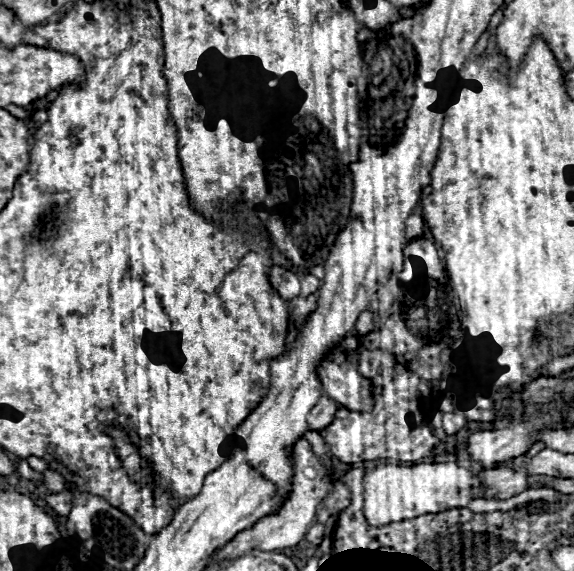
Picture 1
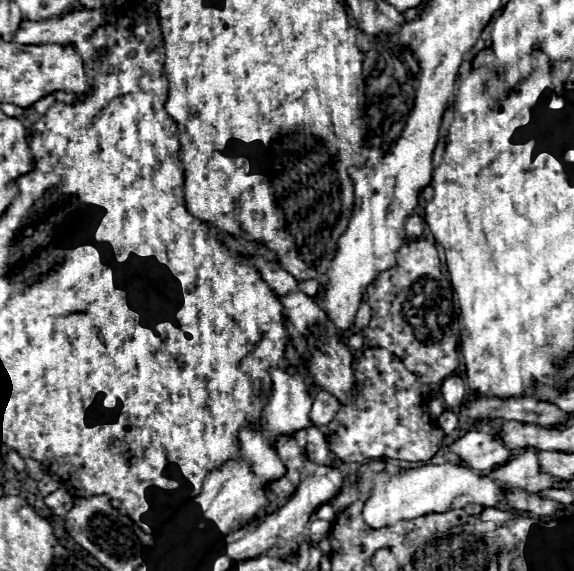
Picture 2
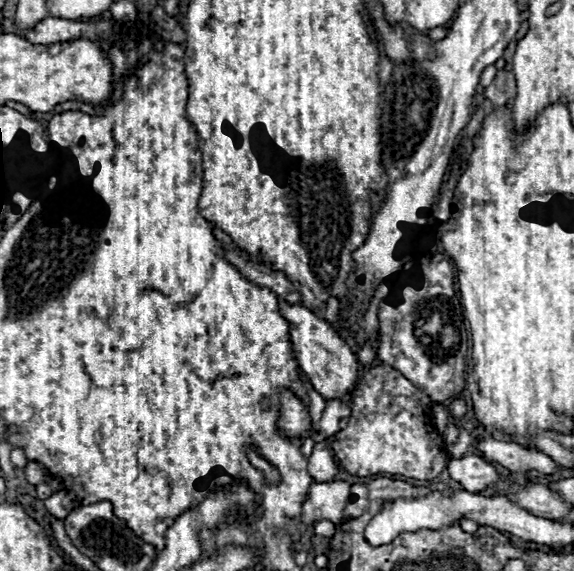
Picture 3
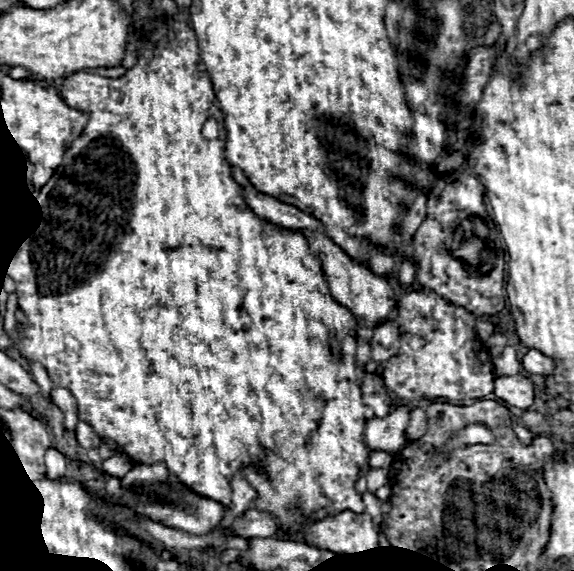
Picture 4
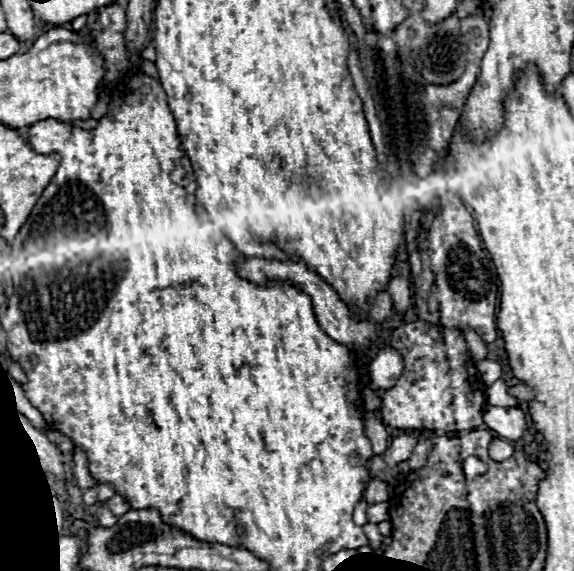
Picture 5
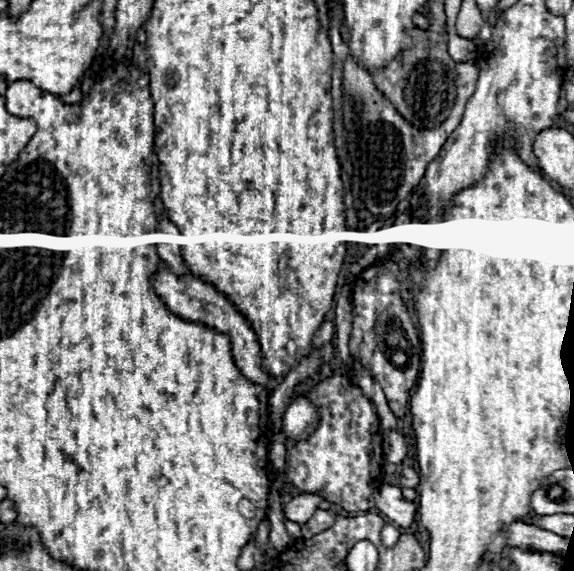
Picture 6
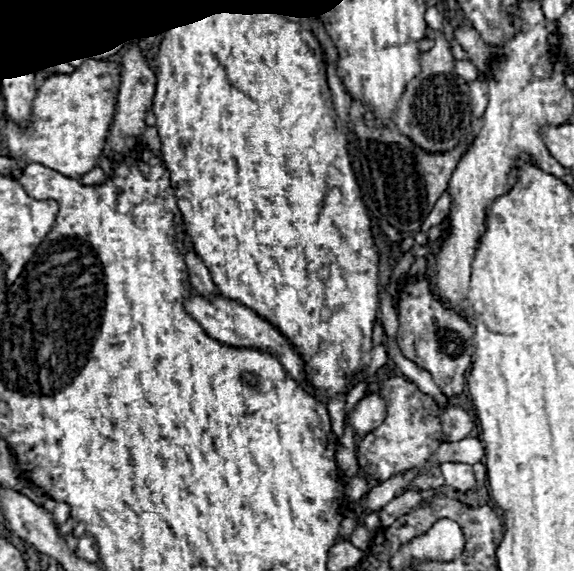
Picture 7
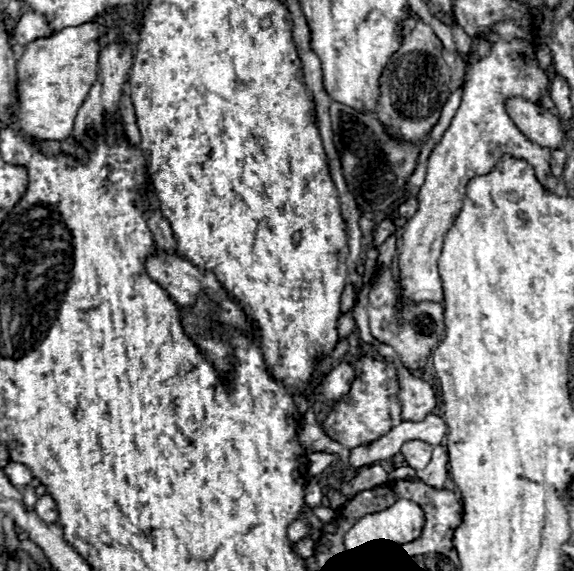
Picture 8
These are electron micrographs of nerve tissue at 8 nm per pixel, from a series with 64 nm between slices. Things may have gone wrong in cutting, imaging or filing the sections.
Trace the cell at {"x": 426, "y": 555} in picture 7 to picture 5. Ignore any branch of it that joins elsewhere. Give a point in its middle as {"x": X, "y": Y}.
{"x": 473, "y": 468}

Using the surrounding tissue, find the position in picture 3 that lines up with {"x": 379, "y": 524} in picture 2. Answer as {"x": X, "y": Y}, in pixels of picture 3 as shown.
{"x": 379, "y": 541}

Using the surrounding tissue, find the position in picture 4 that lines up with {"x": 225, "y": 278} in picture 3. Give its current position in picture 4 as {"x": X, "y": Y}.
{"x": 255, "y": 222}

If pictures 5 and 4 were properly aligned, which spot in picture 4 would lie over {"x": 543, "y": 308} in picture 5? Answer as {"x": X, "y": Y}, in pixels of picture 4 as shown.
{"x": 551, "y": 280}

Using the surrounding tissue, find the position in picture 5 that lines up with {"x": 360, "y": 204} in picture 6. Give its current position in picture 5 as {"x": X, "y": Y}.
{"x": 394, "y": 167}

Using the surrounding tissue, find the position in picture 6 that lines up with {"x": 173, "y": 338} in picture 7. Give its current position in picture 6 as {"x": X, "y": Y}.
{"x": 127, "y": 301}

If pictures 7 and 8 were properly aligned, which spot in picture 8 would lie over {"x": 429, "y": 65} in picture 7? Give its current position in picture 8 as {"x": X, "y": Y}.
{"x": 407, "y": 43}

